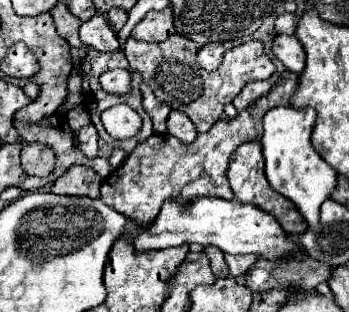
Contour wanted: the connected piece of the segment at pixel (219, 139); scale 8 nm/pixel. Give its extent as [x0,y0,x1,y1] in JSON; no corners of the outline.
[101,71,299,229]

